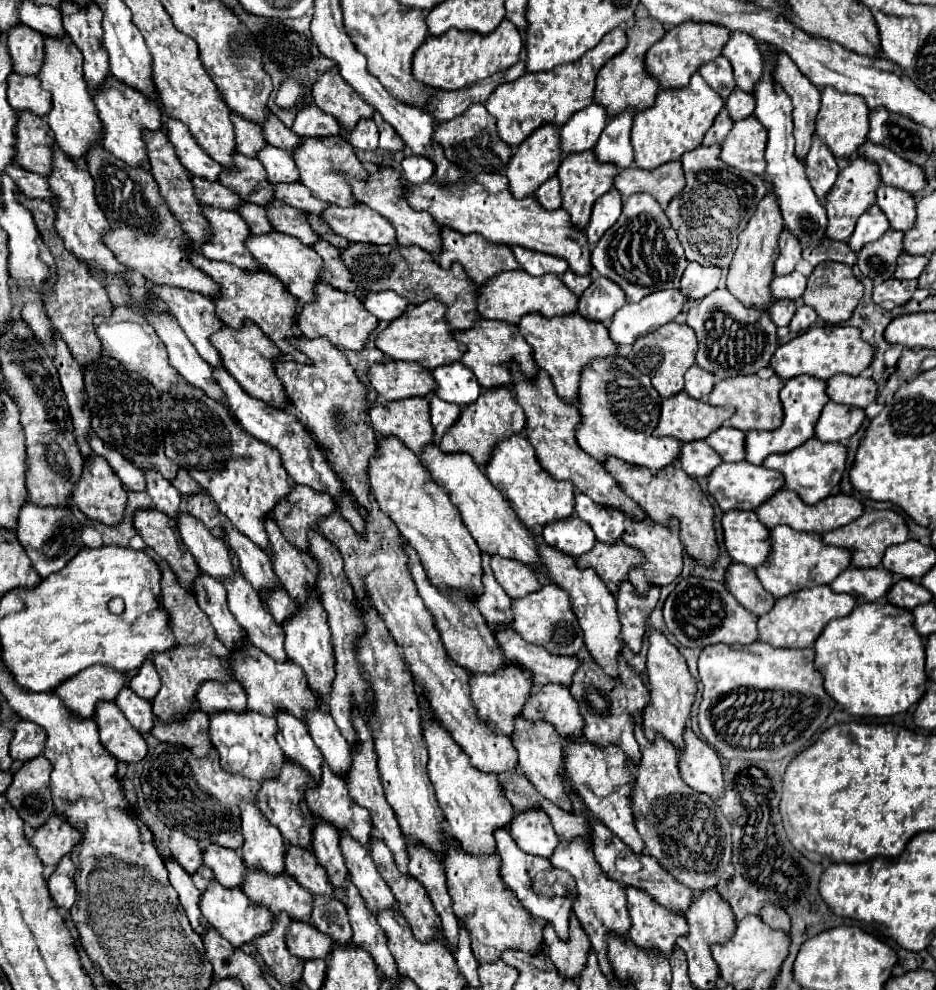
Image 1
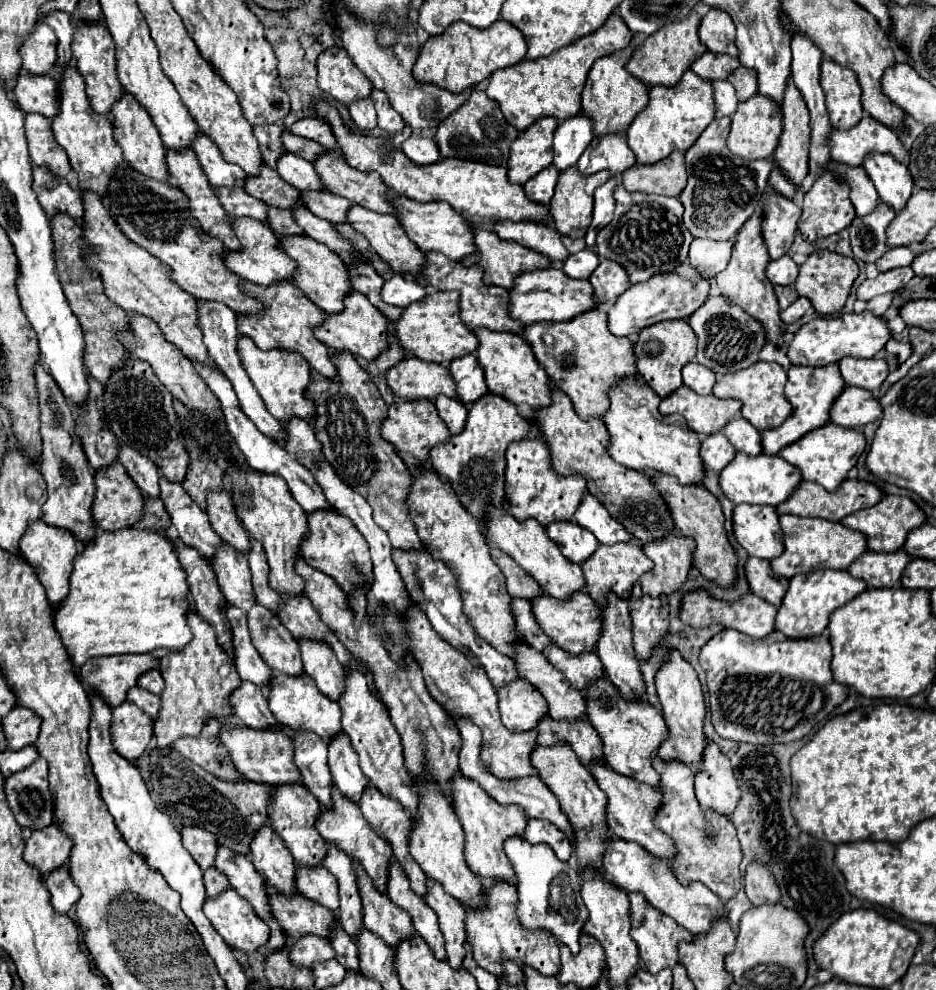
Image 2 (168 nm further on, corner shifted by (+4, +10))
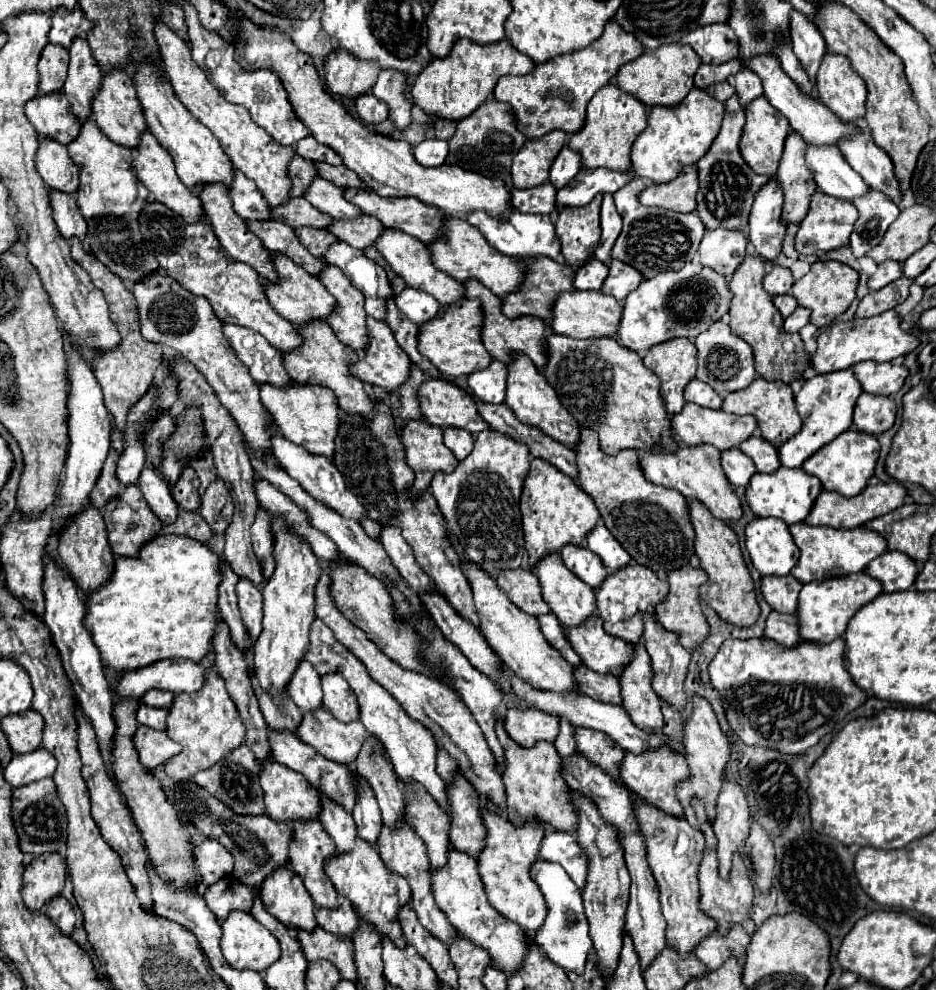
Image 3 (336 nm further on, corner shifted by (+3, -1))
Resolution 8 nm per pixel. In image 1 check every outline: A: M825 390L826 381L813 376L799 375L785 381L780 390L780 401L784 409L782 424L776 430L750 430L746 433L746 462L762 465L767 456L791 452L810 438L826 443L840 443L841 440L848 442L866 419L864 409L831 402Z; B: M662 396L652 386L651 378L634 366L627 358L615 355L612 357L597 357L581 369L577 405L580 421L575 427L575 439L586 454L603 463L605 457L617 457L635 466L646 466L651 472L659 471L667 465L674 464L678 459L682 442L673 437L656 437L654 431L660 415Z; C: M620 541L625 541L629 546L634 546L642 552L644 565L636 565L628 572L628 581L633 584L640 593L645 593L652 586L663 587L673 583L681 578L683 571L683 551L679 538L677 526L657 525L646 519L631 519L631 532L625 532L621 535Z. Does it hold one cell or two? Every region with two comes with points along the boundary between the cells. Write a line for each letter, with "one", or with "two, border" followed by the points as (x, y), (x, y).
A: two, border (830, 401), (820, 412), (813, 430), (814, 437)
B: one
C: one

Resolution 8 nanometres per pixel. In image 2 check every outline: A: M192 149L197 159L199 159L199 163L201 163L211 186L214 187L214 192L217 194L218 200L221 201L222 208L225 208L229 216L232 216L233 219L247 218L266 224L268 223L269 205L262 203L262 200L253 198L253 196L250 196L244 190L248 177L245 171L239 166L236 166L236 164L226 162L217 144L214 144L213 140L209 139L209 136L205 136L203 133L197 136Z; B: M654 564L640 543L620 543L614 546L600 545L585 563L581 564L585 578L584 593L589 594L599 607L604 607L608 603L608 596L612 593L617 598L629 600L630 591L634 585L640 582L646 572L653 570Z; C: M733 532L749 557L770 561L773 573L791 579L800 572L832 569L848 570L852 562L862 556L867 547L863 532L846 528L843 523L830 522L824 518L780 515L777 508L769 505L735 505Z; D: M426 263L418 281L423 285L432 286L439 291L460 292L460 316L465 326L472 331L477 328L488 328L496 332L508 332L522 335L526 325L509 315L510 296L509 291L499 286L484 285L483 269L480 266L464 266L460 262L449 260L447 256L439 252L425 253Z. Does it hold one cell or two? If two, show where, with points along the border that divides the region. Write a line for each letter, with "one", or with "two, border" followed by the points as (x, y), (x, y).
A: two, border (214, 188), (234, 186), (243, 188)
B: one
C: two, border (780, 515), (778, 520), (783, 535), (784, 549), (770, 561)
D: one

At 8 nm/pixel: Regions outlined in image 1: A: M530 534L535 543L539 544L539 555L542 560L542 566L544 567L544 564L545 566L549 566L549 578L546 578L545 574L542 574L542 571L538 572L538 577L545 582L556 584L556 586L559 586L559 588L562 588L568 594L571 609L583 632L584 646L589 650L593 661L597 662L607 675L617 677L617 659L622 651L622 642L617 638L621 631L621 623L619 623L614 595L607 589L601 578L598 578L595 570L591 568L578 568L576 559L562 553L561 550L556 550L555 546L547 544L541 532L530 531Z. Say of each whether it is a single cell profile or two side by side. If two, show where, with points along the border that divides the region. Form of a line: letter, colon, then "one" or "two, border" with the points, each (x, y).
A: one

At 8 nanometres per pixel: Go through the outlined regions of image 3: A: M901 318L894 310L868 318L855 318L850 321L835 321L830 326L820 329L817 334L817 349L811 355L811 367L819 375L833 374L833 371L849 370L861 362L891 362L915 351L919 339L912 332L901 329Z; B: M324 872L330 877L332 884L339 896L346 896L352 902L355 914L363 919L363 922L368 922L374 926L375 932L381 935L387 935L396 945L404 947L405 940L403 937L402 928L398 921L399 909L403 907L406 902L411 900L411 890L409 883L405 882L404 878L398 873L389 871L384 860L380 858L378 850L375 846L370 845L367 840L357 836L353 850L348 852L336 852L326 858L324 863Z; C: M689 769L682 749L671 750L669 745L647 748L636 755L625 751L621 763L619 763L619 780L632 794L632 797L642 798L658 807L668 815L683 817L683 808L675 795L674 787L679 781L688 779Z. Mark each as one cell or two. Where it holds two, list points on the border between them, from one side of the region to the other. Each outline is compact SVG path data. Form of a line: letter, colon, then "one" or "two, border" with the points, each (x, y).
A: one
B: one
C: one

